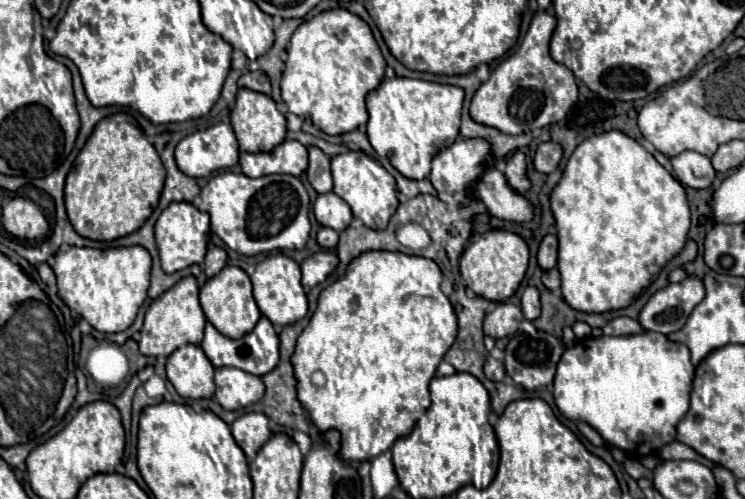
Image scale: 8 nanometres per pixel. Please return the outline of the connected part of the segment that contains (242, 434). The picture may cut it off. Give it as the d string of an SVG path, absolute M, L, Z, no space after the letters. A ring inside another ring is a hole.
M248 412L236 418L230 430L232 430L236 444L244 450L248 460L252 460L258 454L258 450L266 444L266 440L270 438L268 420L266 416L262 416L262 412Z

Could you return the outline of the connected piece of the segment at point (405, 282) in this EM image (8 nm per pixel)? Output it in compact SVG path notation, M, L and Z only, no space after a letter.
M366 252L350 264L344 278L336 280L326 290L322 290L322 294L318 298L318 308L316 308L314 316L310 318L310 324L298 336L298 342L296 342L290 362L294 368L294 378L296 378L296 394L298 394L298 400L304 408L304 412L308 412L308 418L312 420L312 424L316 426L316 430L320 434L324 434L328 430L340 432L338 456L344 462L364 462L364 460L372 460L378 454L386 452L388 448L392 448L392 444L398 438L404 438L414 430L420 414L424 414L426 408L430 406L428 384L434 378L440 360L444 358L446 350L450 348L450 344L454 342L454 336L458 332L458 322L456 322L454 310L452 310L452 304L440 290L440 282L442 282L442 272L440 272L438 264L434 264L432 260L426 260L422 256L408 256L402 252Z

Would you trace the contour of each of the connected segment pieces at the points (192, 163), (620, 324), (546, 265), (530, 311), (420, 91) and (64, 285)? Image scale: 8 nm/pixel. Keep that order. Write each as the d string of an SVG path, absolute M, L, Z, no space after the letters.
M216 124L204 132L186 136L176 146L178 168L186 176L202 178L238 164L238 142L230 124Z
M620 316L620 318L614 318L612 322L608 322L604 328L604 334L608 336L630 336L630 334L642 334L646 332L638 320L634 318L628 318L628 316Z
M548 234L542 238L540 242L540 250L538 250L538 264L542 270L550 270L556 266L558 260L558 238Z
M528 286L522 294L522 312L526 320L536 320L540 316L540 292L534 286Z
M392 78L384 80L374 92L368 94L368 138L374 150L388 158L390 164L406 178L422 180L430 174L432 158L450 146L460 134L460 112L464 90L426 80Z
M68 248L54 256L54 274L58 278L58 296L62 302L78 312L90 326L98 332L114 334L126 330L142 302L146 300L146 290L150 286L152 258L146 248Z

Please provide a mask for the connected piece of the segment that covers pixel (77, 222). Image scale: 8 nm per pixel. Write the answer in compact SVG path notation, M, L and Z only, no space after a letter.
M110 116L98 124L94 130L94 136L86 142L78 158L74 160L74 166L66 178L66 210L68 218L74 226L74 230L90 240L98 242L112 242L116 238L128 236L136 232L154 212L160 200L160 192L164 188L166 170L160 162L160 156L156 148L146 140L140 126L132 122L116 122Z

